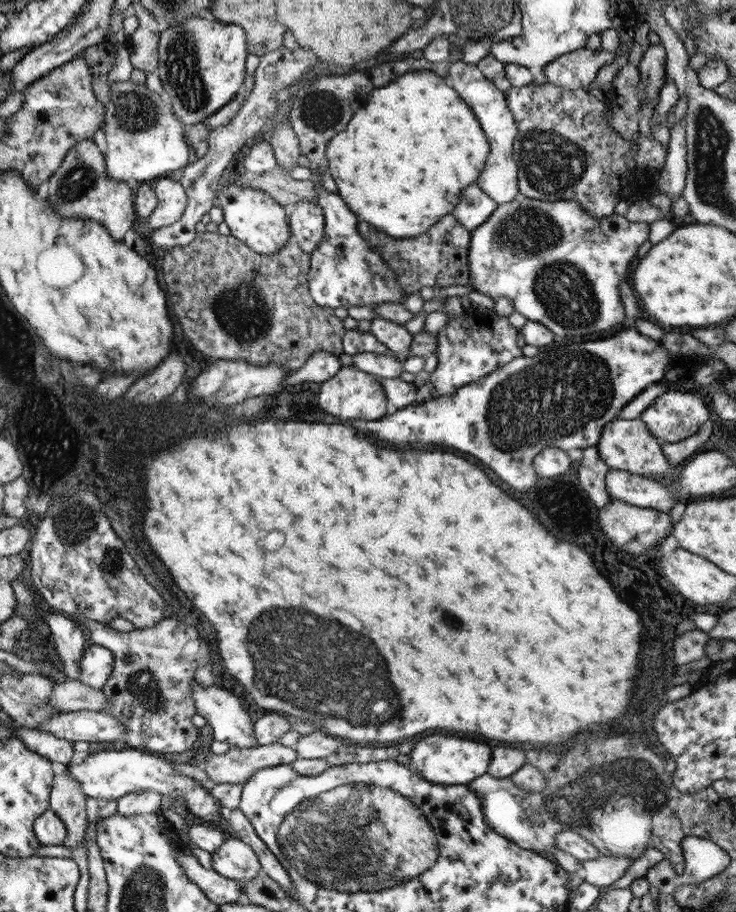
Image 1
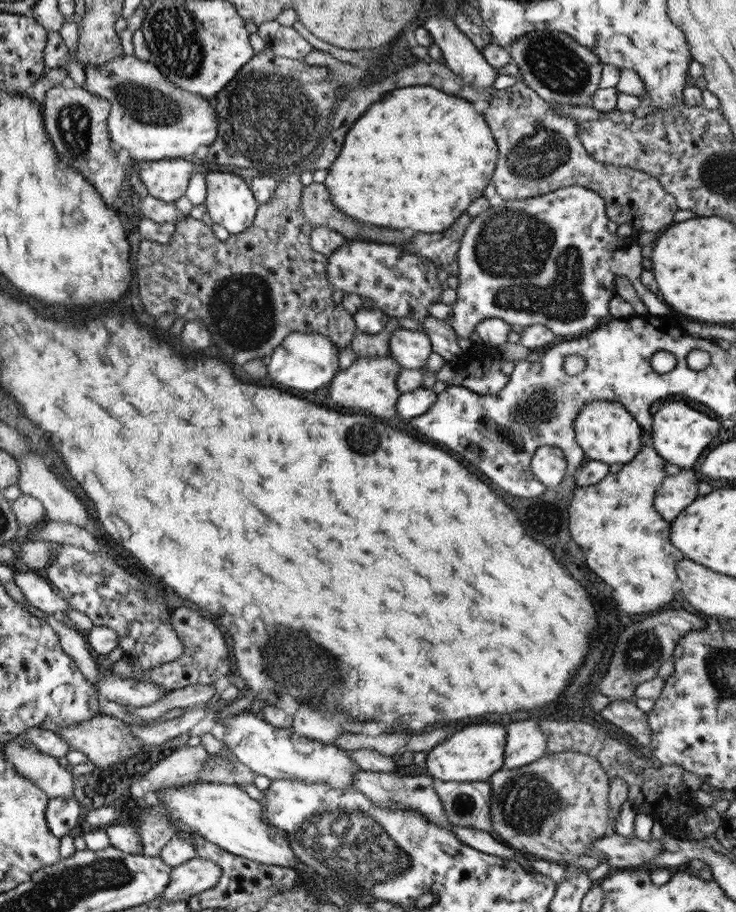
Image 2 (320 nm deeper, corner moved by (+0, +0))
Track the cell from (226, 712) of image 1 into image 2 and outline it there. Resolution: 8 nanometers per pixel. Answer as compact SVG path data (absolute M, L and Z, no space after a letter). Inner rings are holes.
M255 708L215 722L210 733L231 750L241 764L255 775L264 775L270 781L326 782L332 788L350 788L354 772L360 768L350 757L350 751L305 738L295 733L293 727L284 729L271 726L263 719L256 718Z

